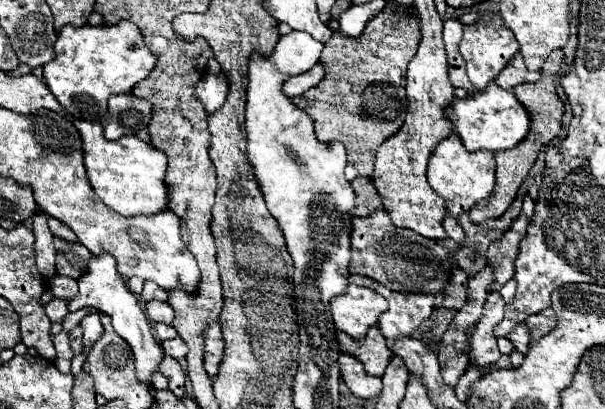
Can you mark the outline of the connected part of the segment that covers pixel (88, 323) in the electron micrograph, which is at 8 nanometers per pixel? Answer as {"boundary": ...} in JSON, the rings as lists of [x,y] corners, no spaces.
{"boundary":[[[91,313],[91,315],[83,317],[81,327],[83,327],[83,353],[87,353],[87,351],[91,351],[93,343],[103,335],[103,325],[99,321],[99,315]]]}

